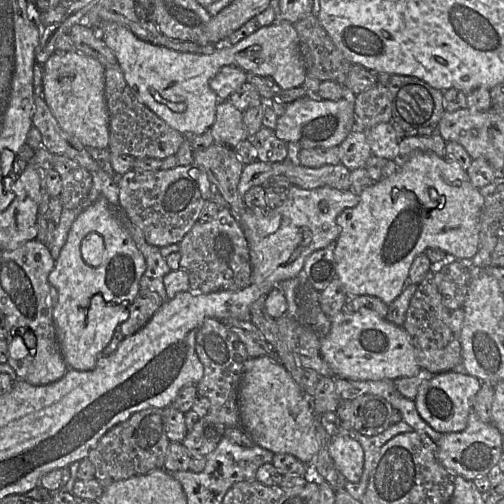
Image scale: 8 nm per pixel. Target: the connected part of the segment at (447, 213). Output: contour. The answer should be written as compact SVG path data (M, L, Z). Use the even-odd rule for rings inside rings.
M431 153L412 154L403 161L395 174L367 187L359 195L359 198L359 203L355 207L343 210L337 217L340 232L335 241L335 267L336 275L345 288L347 298L348 296L370 295L380 298L389 305L401 294L405 285L409 282L409 269L413 260L417 255L425 253L426 249L439 248L447 254L455 256L458 260L470 260L480 248L480 218L485 208L484 198L480 189L470 181L466 170L457 163L449 162L444 157L438 157Z

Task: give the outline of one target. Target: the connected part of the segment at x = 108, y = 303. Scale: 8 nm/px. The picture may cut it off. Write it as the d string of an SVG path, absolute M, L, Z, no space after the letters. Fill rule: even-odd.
M98 198L81 210L48 276L57 341L69 368L95 368L115 330L128 319L145 270L144 257L105 199ZM91 233L99 234L105 245L103 261L97 267L88 265L81 255L82 241Z

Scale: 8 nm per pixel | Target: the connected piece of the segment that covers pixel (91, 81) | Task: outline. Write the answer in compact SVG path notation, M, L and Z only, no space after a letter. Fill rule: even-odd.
M77 51L55 53L43 64L43 99L53 116L85 148L108 148L109 115L105 100L105 67Z

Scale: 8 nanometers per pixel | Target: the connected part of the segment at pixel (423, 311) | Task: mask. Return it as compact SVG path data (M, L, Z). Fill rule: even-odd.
M429 270L422 282L417 285L403 327L411 337L421 369L439 374L462 368L462 354L460 340L451 328L451 310L442 301L435 281L435 273L434 270Z

